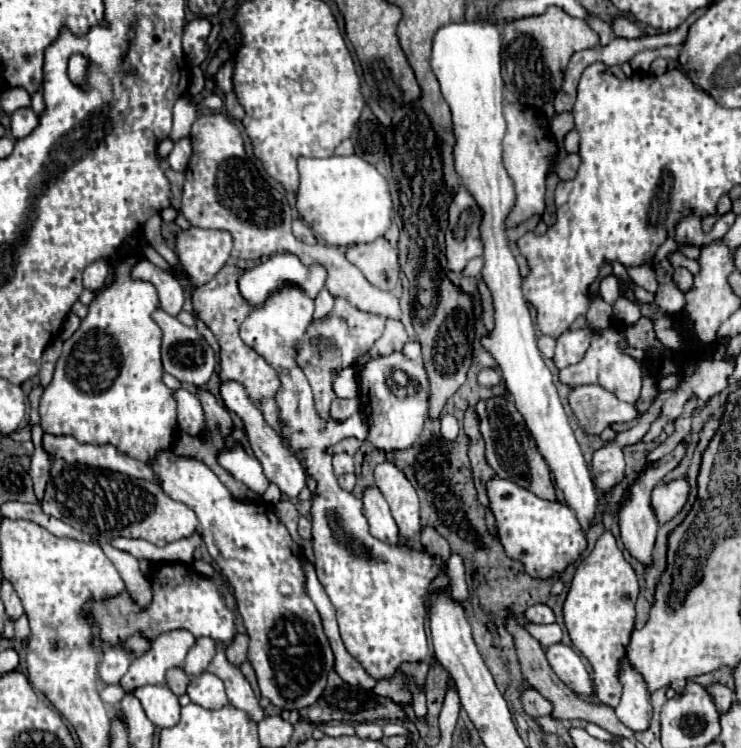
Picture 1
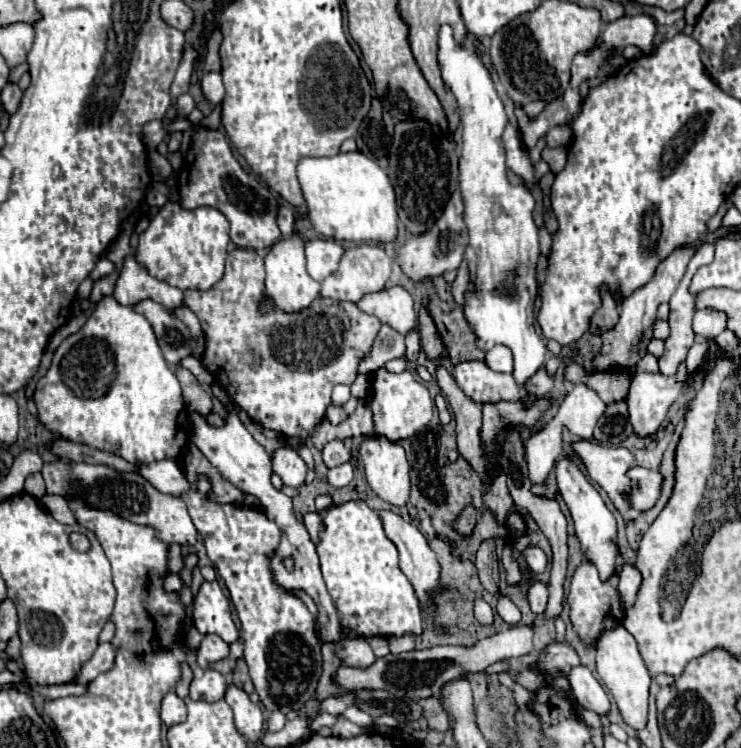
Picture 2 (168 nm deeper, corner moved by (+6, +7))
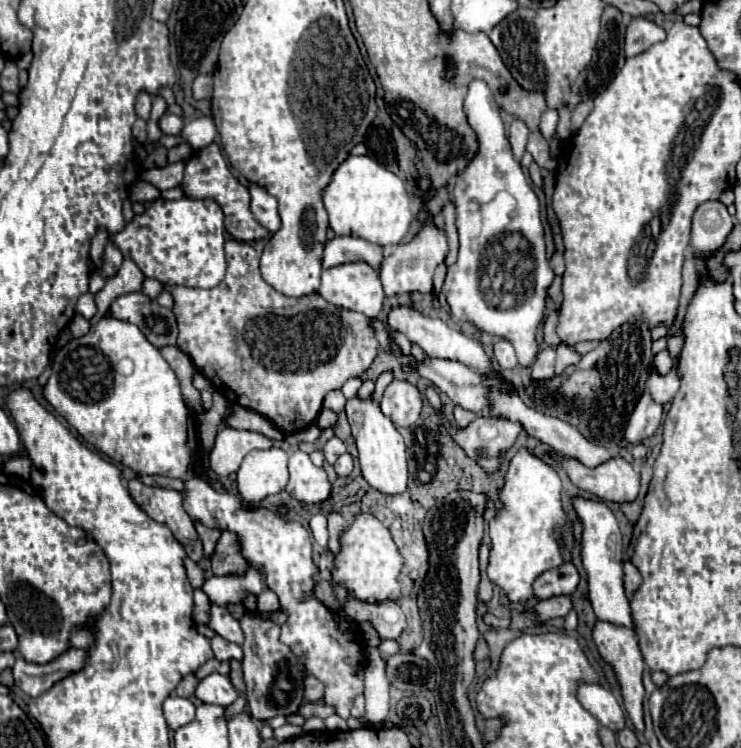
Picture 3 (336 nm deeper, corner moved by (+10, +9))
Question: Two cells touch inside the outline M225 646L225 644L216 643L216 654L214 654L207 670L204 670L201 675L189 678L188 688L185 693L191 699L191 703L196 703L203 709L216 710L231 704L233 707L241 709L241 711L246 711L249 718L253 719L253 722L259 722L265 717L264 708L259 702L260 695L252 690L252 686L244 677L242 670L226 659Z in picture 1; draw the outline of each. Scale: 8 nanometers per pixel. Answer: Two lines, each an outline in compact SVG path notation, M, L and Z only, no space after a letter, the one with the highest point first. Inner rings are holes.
M216 643L216 654L207 670L222 679L229 704L241 711L246 711L253 722L259 722L265 717L264 708L259 702L260 695L252 690L242 670L226 659L225 646L225 644Z
M204 670L201 675L189 678L185 693L191 699L191 703L196 703L203 709L216 710L229 704L222 679L208 670Z

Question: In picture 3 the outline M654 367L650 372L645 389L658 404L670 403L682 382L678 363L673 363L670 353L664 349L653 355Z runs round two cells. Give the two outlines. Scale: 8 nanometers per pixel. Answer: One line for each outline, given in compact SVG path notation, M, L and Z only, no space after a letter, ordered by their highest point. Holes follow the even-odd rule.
M667 349L657 352L657 354L653 355L652 360L654 361L653 366L656 367L656 370L658 370L658 373L661 375L670 372L673 366L672 358Z
M673 363L670 372L663 375L658 373L656 367L653 367L652 372L648 376L645 389L655 402L663 405L671 402L678 389L680 389L681 382L681 370L678 367L678 363Z

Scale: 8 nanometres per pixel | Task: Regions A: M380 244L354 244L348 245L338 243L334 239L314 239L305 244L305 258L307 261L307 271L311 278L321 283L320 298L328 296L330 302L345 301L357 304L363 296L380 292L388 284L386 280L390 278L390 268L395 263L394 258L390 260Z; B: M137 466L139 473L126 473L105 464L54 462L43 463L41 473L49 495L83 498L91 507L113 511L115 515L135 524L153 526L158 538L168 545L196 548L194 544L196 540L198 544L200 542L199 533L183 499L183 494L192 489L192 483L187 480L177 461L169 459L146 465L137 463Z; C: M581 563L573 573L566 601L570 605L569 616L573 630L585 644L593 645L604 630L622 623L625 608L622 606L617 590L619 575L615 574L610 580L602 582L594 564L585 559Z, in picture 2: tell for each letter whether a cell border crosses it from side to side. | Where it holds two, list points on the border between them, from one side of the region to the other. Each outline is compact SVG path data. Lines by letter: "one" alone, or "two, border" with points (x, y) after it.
A: two, border (347, 246), (337, 267), (320, 282)
B: two, border (138, 473), (160, 491), (182, 497)
C: one

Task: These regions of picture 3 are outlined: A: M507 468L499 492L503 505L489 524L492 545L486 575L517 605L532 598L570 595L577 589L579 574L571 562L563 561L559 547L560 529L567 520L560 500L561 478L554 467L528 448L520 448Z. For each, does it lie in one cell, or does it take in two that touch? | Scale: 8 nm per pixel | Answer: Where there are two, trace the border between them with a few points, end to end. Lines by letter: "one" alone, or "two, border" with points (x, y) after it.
A: two, border (563, 563), (546, 569), (532, 582), (533, 597)

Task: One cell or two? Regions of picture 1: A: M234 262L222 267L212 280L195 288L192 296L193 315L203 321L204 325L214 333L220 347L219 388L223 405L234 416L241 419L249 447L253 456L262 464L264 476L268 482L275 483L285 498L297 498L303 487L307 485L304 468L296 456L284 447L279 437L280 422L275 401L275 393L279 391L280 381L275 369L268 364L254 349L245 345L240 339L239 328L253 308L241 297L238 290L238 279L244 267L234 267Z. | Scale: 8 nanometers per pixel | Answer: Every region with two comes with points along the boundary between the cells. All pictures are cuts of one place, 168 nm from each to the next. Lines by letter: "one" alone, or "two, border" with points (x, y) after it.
A: two, border (221, 381), (237, 381), (259, 409), (263, 418), (278, 432)

